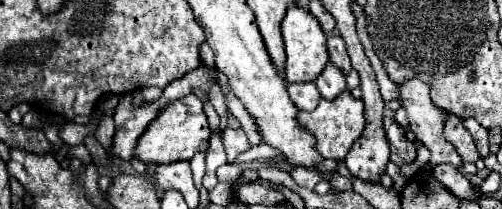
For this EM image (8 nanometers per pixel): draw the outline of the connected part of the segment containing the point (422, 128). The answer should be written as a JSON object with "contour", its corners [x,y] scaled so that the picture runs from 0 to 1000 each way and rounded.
{"contour":[[[819,378],[803,407],[795,407],[799,474],[795,493],[811,531],[811,579],[827,656],[859,722],[859,789],[894,780],[902,799],[918,799],[922,770],[914,761],[914,732],[906,703],[898,703],[886,675],[882,646],[882,589],[890,541],[875,531],[855,474],[855,397],[843,397],[835,378]]]}

